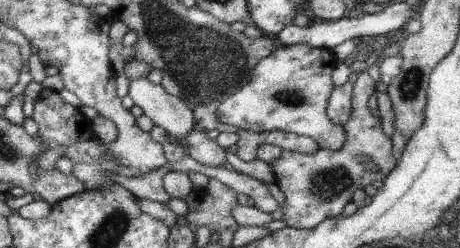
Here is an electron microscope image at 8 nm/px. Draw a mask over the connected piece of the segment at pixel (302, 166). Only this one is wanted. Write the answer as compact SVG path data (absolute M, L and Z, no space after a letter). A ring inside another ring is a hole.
M367 70L357 73L357 77L356 82L353 83L352 113L350 113L350 119L343 126L346 131L344 146L340 150L320 149L316 154L300 154L300 152L290 152L290 150L282 149L280 158L274 160L274 164L270 164L274 182L285 196L285 200L280 207L283 212L282 221L286 223L287 227L312 229L328 218L341 216L344 206L352 201L352 194L358 188L363 189L368 184L376 182L376 180L383 181L390 174L390 170L394 170L396 159L392 153L392 140L384 134L381 122L368 108L368 100L376 91L375 82ZM372 162L378 165L376 172L372 172L370 169Z

